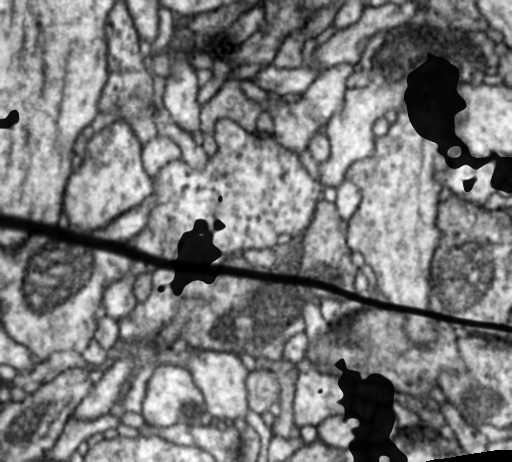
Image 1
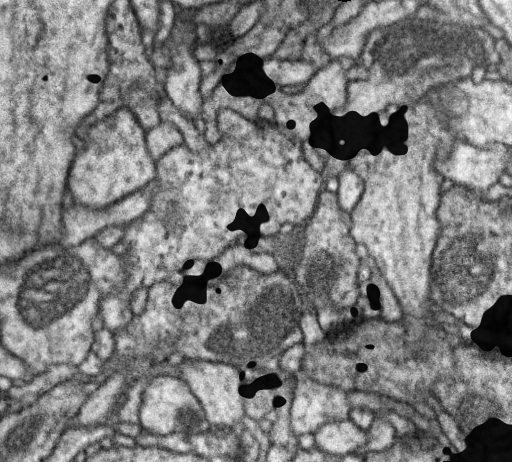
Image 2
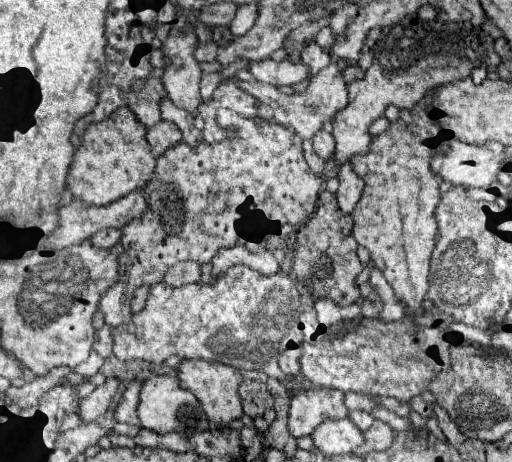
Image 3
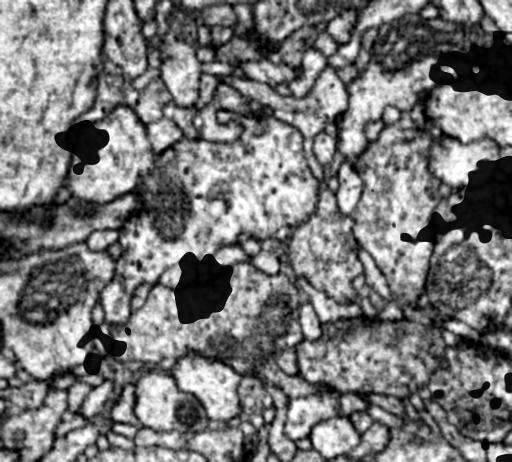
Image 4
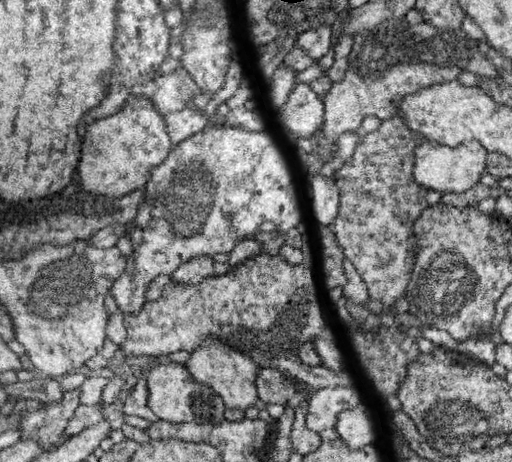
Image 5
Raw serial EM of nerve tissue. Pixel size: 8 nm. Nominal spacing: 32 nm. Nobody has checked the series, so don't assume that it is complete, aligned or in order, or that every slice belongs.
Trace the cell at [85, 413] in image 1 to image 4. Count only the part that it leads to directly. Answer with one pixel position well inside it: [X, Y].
[95, 402]

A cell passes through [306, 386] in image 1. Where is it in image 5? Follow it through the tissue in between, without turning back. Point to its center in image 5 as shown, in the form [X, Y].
[328, 403]

